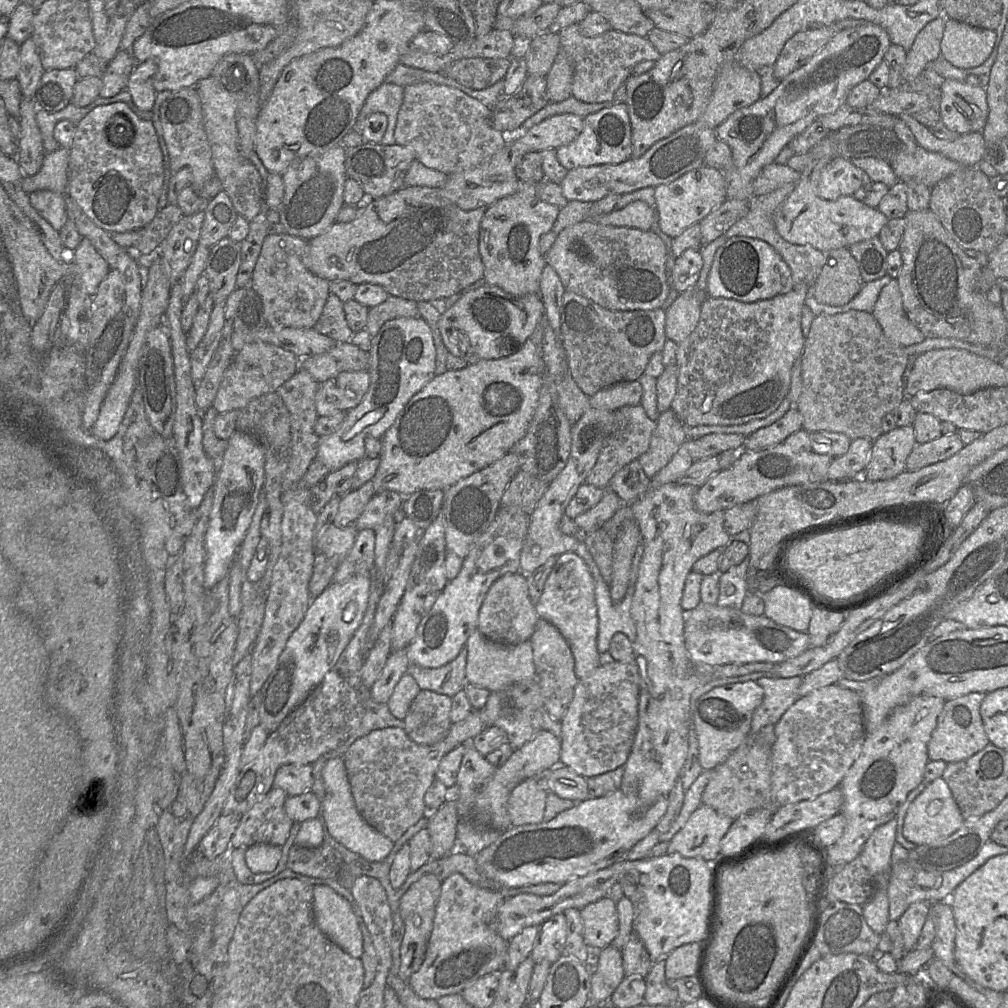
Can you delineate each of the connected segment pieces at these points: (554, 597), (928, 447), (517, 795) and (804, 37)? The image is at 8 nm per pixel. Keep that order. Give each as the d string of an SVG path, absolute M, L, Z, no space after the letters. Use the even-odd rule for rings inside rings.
M565 552L558 556L535 610L539 618L552 623L569 643L579 679L585 678L600 665L595 582L588 565L578 554Z
M958 432L942 435L925 444L917 444L906 460L906 471L914 472L928 465L944 461L963 449Z
M528 777L520 782L511 792L508 799L508 812L512 826L539 823L543 821L548 792L545 791L536 777Z
M831 25L795 34L787 41L774 65L775 77L782 81L790 73L806 64L838 31L835 26Z

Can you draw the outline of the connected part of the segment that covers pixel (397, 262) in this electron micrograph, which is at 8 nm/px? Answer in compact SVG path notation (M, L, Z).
M404 186L397 191L380 197L378 199L366 199L359 205L359 215L352 221L342 223L335 222L324 233L308 240L306 249L302 256L305 267L314 275L329 281L349 281L356 285L371 283L382 286L389 295L394 295L415 302L432 301L440 298L449 297L466 286L483 279L484 266L479 254L479 228L482 217L487 207L478 207L472 210L462 210L449 199L440 195L439 187L428 186Z

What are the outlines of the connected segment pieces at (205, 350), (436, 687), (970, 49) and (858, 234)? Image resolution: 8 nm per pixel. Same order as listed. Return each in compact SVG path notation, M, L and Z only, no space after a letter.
M226 302L215 304L206 333L198 346L190 353L191 377L196 389L221 340L225 323L225 306Z
M467 647L461 649L451 662L438 668L425 668L410 664L407 673L414 677L423 690L431 690L453 697L463 687L466 680Z
M946 18L941 40L941 56L958 68L973 68L991 54L995 30L977 28Z
M837 131L830 132L820 142L810 149L809 163L796 183L794 190L787 196L774 213L774 226L778 234L786 241L799 245L811 245L812 247L828 254L838 248L849 248L852 244L878 236L885 226L888 218L878 210L867 206L855 196L843 196L836 200L826 200L817 193L821 171L835 157L838 156Z

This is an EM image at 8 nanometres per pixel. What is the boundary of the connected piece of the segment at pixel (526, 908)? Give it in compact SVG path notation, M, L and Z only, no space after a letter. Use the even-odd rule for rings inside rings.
M623 857L605 868L571 879L552 894L538 895L530 892L522 892L513 896L505 896L505 900L498 908L494 920L494 928L502 938L509 940L515 937L525 927L541 925L550 917L564 913L567 909L577 908L581 911L586 905L608 895L611 887L619 883L624 879L626 874L629 874L630 871L634 871L634 869L634 860Z

